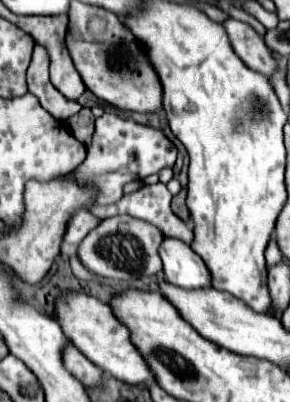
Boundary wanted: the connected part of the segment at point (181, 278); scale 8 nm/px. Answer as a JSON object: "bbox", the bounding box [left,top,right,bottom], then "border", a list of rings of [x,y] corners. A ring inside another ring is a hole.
{"bbox":[161,239,211,289],"border":[[[165,239],[161,243],[161,259],[167,283],[181,289],[211,287],[211,273],[203,259],[191,247],[179,243],[179,239]]]}

